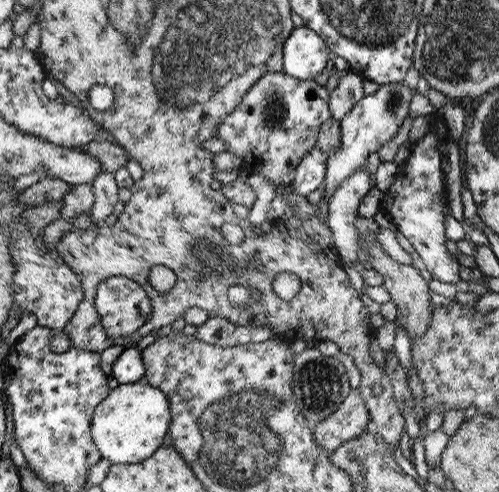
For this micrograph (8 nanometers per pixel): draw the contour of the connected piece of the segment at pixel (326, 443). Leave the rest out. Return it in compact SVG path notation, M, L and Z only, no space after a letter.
M358 388L350 390L343 403L321 423L312 426L315 442L330 456L349 439L371 430L371 415Z

